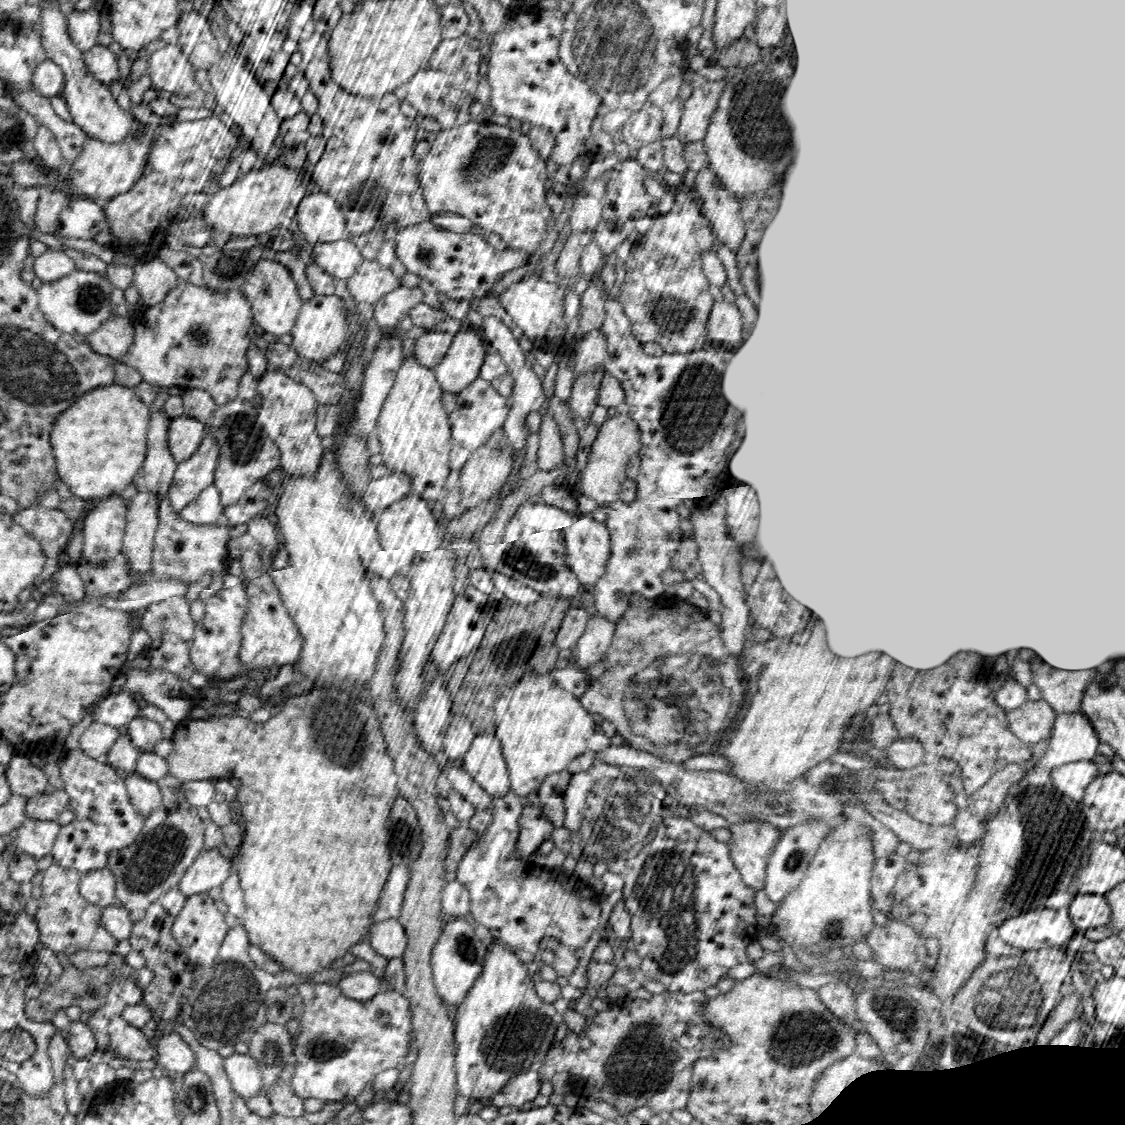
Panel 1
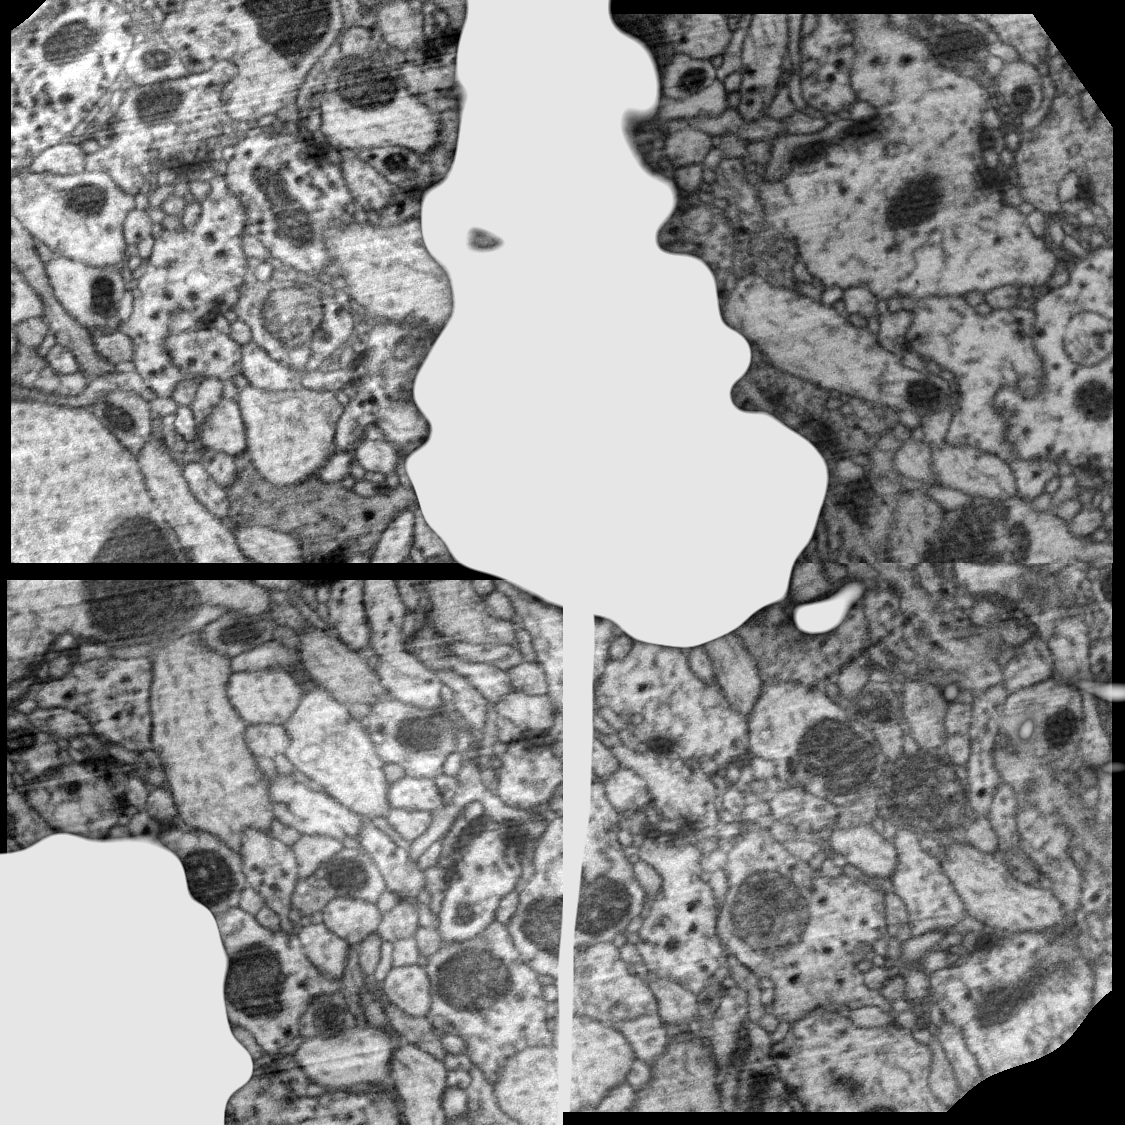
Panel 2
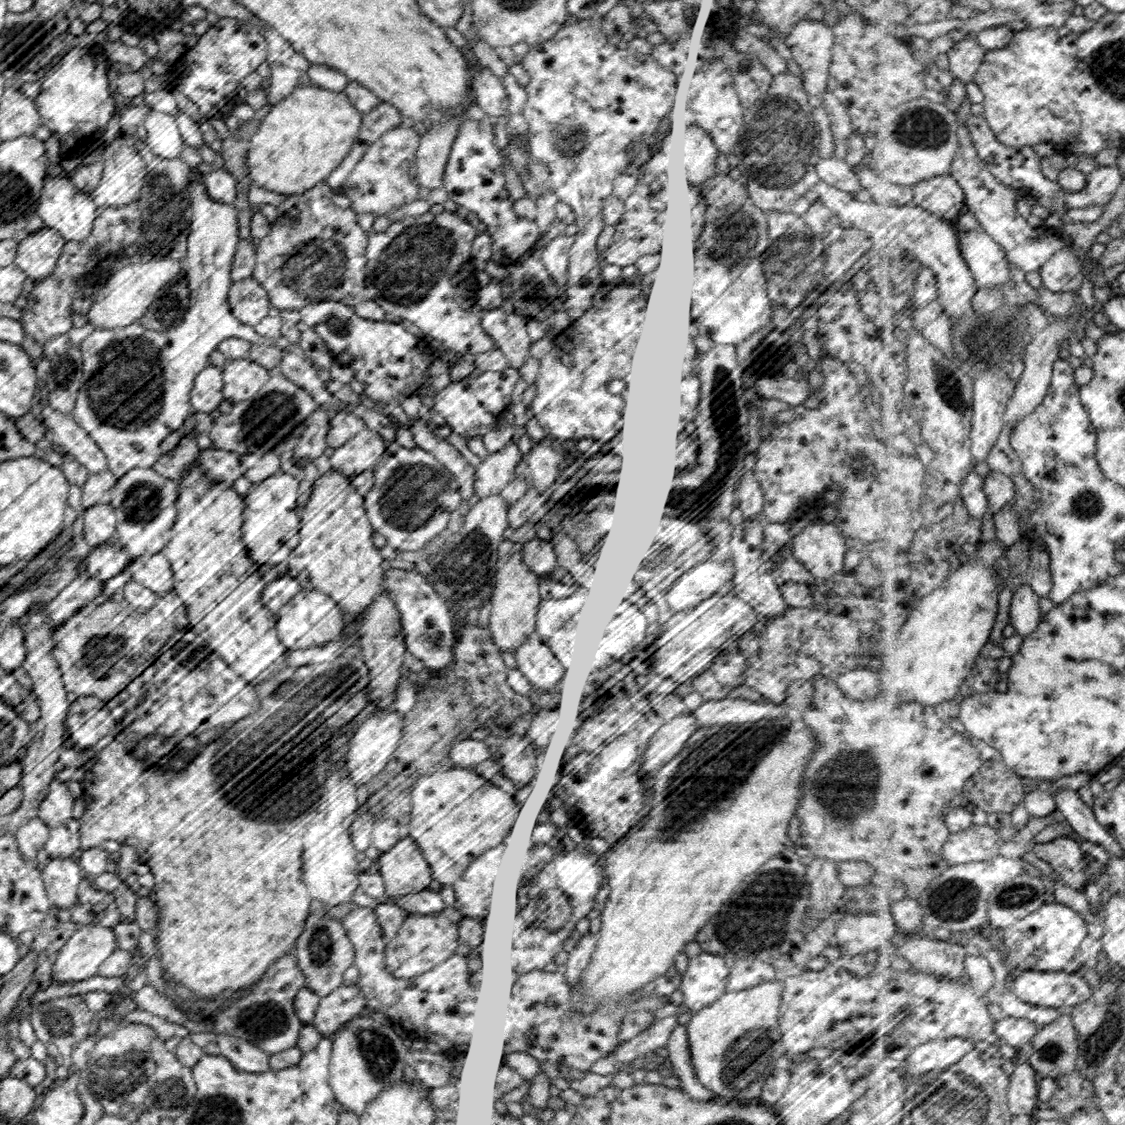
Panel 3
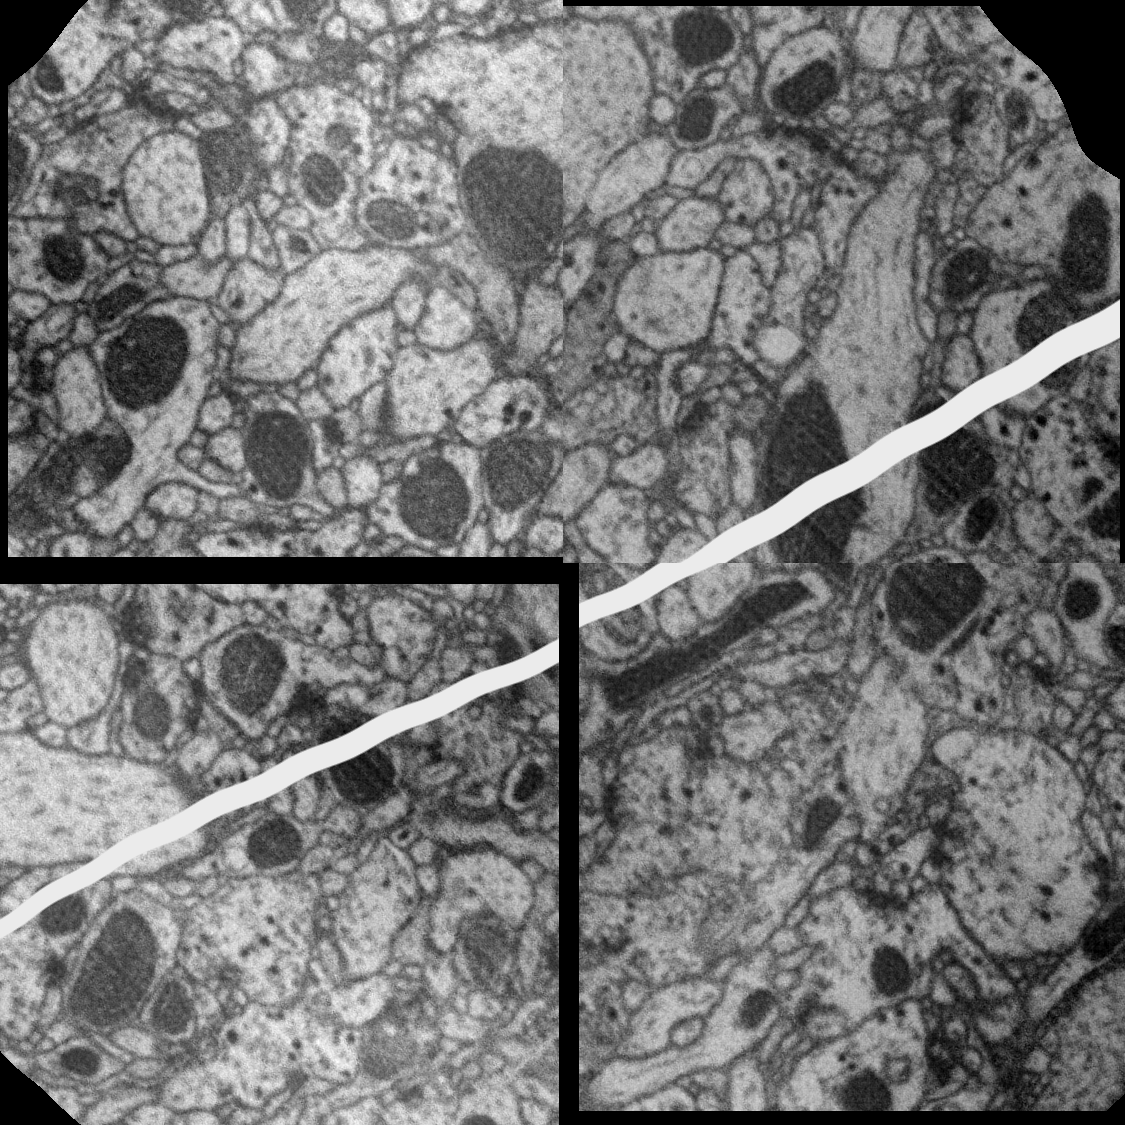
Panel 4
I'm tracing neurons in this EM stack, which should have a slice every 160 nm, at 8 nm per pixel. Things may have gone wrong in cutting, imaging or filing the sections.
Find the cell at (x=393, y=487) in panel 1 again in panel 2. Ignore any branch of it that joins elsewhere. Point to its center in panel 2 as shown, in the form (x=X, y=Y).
(x=267, y=742)

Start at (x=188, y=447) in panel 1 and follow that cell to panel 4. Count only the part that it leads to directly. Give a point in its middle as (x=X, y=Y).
(x=237, y=222)

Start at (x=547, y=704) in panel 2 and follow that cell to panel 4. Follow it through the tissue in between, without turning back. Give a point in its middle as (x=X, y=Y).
(x=474, y=544)

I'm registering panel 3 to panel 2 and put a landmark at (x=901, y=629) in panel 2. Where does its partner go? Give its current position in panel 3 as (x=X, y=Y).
(x=859, y=300)

